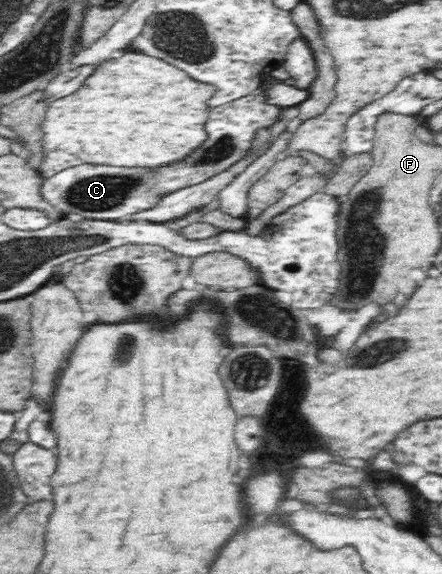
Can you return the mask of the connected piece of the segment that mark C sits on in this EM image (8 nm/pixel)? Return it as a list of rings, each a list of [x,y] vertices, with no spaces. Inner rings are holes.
[[[255,92],[245,99],[211,108],[207,124],[203,126],[207,139],[182,160],[155,167],[115,167],[107,164],[81,164],[64,169],[44,179],[41,186],[43,199],[51,204],[62,218],[83,218],[126,222],[139,212],[147,212],[172,192],[199,184],[230,168],[242,160],[251,147],[257,128],[273,125],[281,108],[265,103],[265,95]]]

